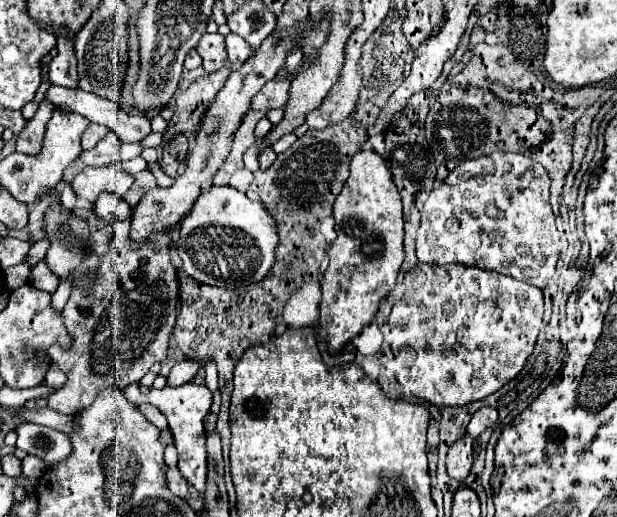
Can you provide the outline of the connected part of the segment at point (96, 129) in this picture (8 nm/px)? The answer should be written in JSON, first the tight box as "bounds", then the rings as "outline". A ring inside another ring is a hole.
{"bounds":[81,124,109,150],"outline":[[[89,124],[87,130],[83,132],[83,140],[81,140],[83,150],[93,148],[103,136],[107,136],[107,132],[109,132],[109,128],[103,128],[103,124]]]}

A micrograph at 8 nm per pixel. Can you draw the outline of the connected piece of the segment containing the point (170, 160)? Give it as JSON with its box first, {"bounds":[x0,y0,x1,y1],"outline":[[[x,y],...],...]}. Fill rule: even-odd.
{"bounds":[161,134,189,176],"outline":[[[177,134],[173,140],[163,144],[163,156],[161,156],[161,168],[169,174],[169,176],[177,176],[177,170],[181,164],[185,164],[189,154],[189,138],[185,134]]]}

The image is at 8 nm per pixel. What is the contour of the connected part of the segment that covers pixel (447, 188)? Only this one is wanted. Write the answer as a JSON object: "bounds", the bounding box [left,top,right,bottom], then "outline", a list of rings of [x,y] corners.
{"bounds":[417,152,555,288],"outline":[[[493,152],[459,164],[423,204],[417,230],[417,258],[425,264],[467,264],[495,270],[531,286],[545,288],[555,274],[555,216],[549,204],[547,170],[523,154]]]}

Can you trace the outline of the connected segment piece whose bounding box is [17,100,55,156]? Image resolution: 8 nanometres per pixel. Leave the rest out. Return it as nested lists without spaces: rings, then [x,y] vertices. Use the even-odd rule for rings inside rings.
[[[43,100],[35,112],[35,116],[27,122],[27,126],[23,128],[23,132],[17,138],[17,152],[23,154],[31,154],[35,156],[35,152],[39,152],[39,148],[43,146],[43,134],[45,134],[45,126],[53,114],[55,106],[47,100]]]

